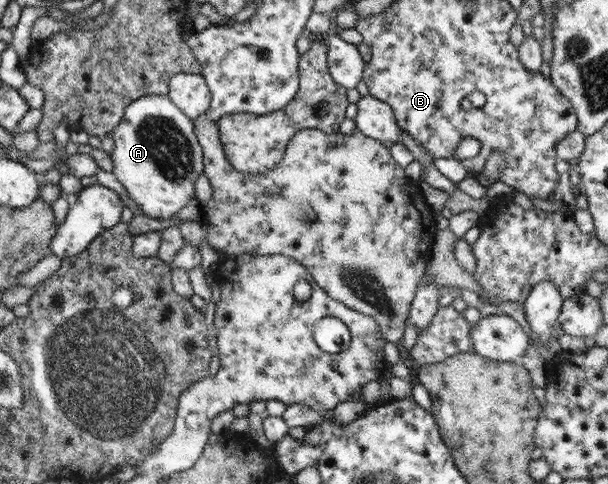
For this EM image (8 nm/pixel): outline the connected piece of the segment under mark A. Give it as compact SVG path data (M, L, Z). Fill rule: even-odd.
M167 95L141 96L129 103L112 135L115 144L111 155L114 166L112 173L128 192L129 198L141 207L142 214L169 219L196 196L196 183L203 172L202 146L199 146L200 142L197 142L197 136L193 134L191 117L177 108L176 103Z

